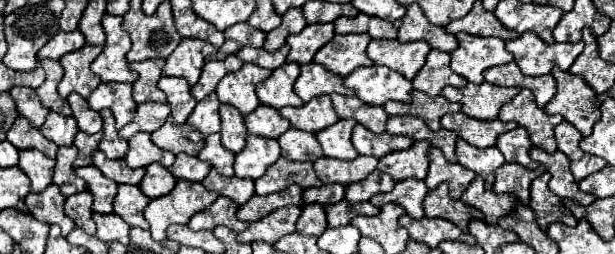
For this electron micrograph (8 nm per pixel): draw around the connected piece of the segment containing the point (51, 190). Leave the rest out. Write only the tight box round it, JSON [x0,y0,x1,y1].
[25,185,75,237]

